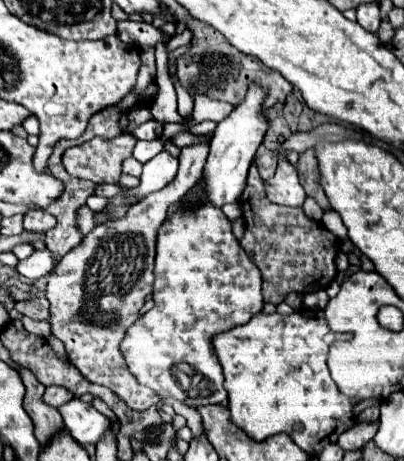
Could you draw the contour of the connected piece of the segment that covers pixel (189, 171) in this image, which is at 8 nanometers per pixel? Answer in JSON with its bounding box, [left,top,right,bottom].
[46,143,208,409]

